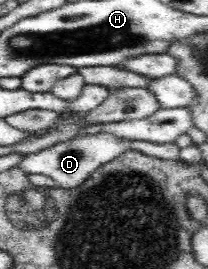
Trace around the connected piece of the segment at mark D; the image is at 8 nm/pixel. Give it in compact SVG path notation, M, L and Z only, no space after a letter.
M99 132L88 136L79 136L66 142L59 142L47 149L25 156L19 163L19 169L26 174L41 174L54 180L54 185L59 188L73 189L81 185L95 169L120 156L124 151L141 151L145 155L165 157L173 162L179 161L180 148L174 143L167 143L162 147L156 147L152 143L139 140L121 140L113 134Z

